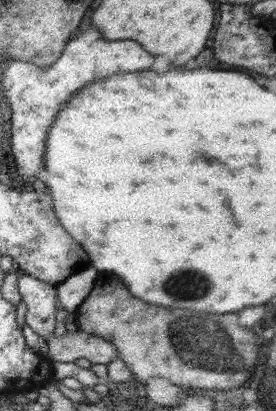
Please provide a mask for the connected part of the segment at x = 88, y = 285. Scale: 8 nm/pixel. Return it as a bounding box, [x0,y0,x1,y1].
[57,267,99,313]

